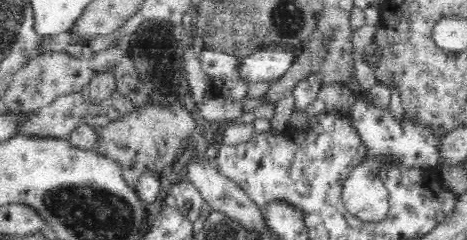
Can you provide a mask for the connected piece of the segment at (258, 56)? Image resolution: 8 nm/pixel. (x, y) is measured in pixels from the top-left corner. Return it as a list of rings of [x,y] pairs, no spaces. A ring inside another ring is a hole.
[[[275,47],[239,57],[238,79],[248,85],[279,80],[294,64],[297,53],[294,49]]]

